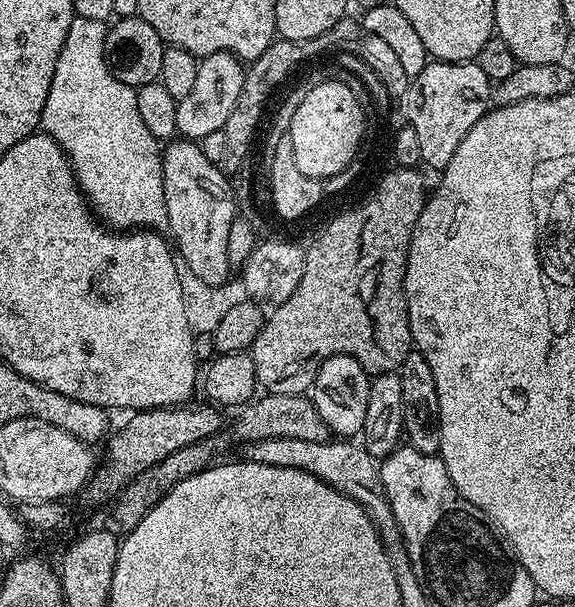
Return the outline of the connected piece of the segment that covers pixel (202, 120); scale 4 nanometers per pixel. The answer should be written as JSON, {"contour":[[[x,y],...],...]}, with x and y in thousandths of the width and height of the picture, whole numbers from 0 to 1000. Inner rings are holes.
{"contour":[[[370,86],[346,97],[336,152],[310,163],[306,222],[318,231],[350,231],[369,217],[386,214],[419,158],[426,109],[398,86]]]}

